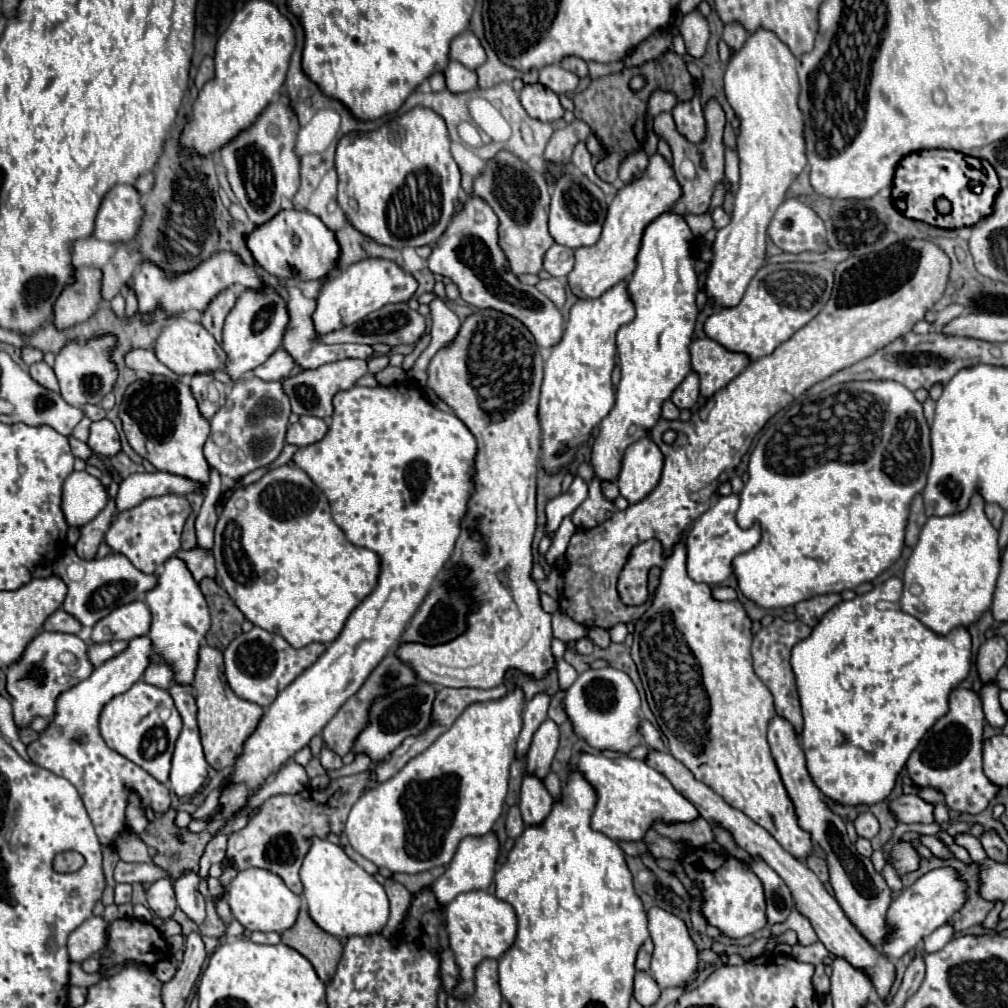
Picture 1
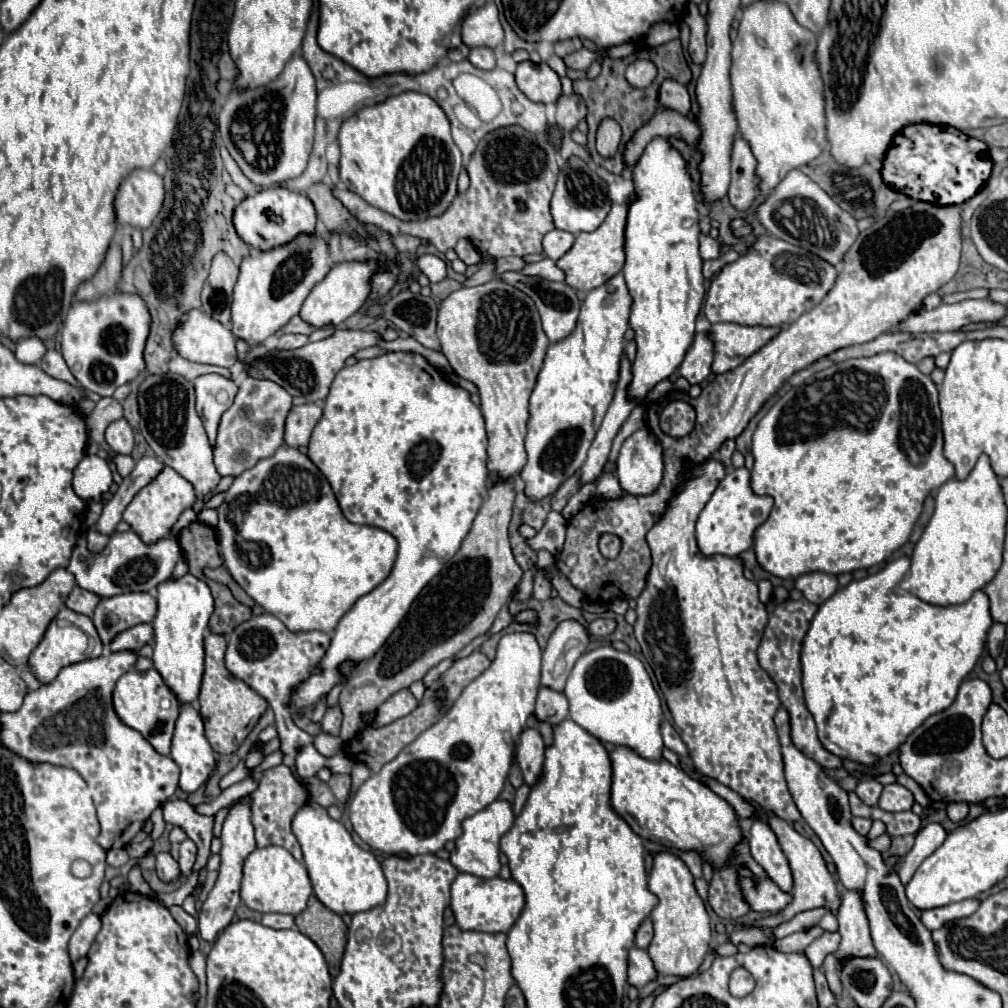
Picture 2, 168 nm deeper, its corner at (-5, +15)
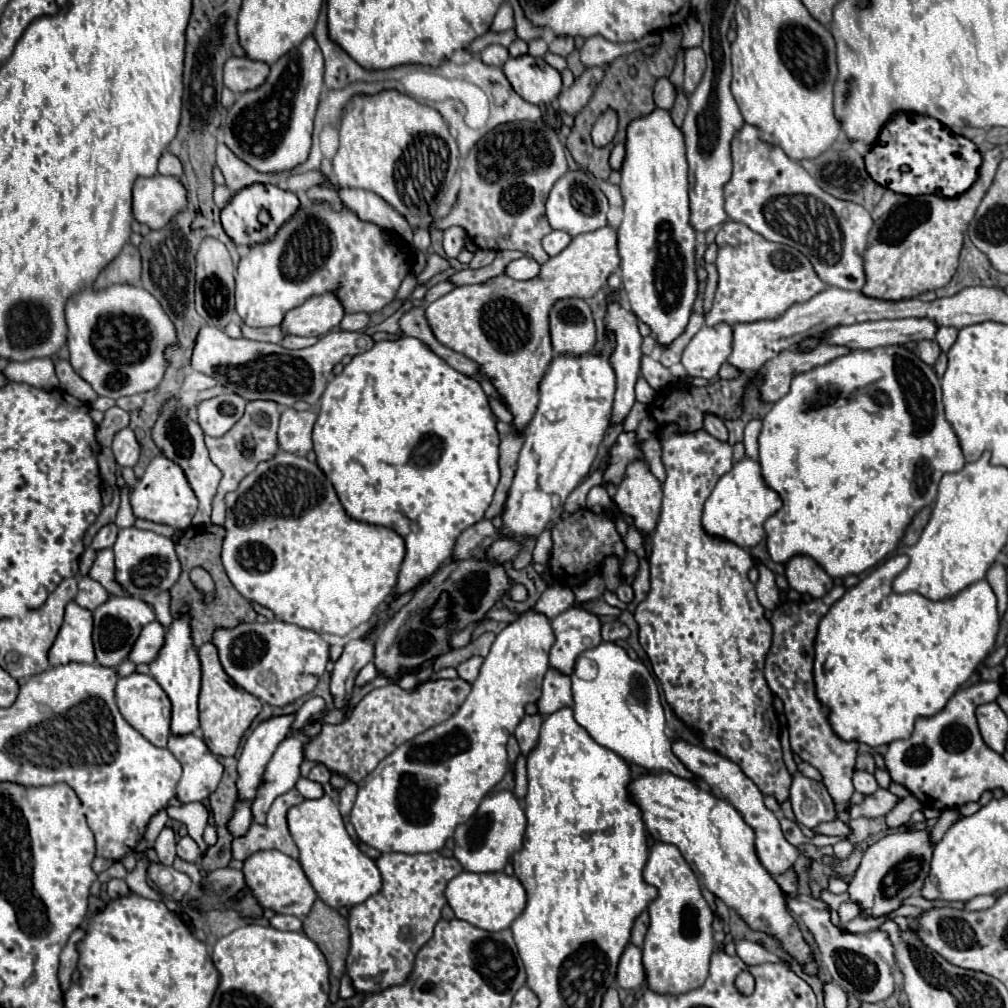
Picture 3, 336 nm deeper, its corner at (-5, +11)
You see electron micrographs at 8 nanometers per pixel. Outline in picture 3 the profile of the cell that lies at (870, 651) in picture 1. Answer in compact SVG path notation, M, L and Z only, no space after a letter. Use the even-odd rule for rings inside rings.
M897 554L897 556L891 556L887 562L883 562L881 566L877 566L867 578L863 578L857 586L849 588L845 592L845 596L841 600L837 600L829 612L821 618L819 622L819 630L817 630L817 638L815 638L815 662L813 662L813 680L815 680L815 694L817 694L817 700L827 706L829 714L827 714L827 720L833 728L833 732L845 740L845 742L861 742L861 744L867 744L871 748L877 748L881 744L891 744L895 740L903 740L903 738L909 738L913 734L913 726L915 726L915 720L917 718L931 718L935 716L937 712L941 712L945 708L945 704L949 702L949 698L955 694L955 690L969 680L969 676L975 672L975 668L987 658L987 654L991 652L993 644L995 644L995 636L997 636L997 630L999 630L999 616L997 616L997 600L995 600L995 594L991 590L991 586L987 584L987 580L981 580L981 582L975 582L971 586L967 586L961 594L957 594L955 598L947 598L947 600L939 600L939 602L933 602L933 600L927 600L925 596L917 594L917 592L909 592L909 594L895 594L891 590L891 584L895 580L895 576L899 576L909 564L909 558L905 554Z

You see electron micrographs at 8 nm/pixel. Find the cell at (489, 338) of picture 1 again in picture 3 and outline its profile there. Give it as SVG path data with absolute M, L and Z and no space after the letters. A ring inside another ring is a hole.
M603 226L595 232L579 234L571 240L571 244L557 254L555 258L549 258L547 264L541 266L541 272L533 280L513 280L507 274L495 276L483 284L475 286L457 286L447 296L431 302L427 306L427 320L431 324L431 330L435 338L445 344L447 348L467 356L479 366L479 374L485 376L493 388L499 394L499 400L507 406L507 410L513 414L511 430L521 434L529 420L533 418L539 402L537 384L547 370L547 364L553 358L553 348L549 340L549 306L555 300L561 298L591 298L597 290L601 290L607 284L607 278L619 268L619 254L617 254L617 232L611 226Z

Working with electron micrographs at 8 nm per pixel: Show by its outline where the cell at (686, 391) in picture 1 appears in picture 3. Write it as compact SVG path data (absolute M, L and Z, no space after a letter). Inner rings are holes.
M703 326L689 346L685 348L681 362L691 378L715 378L727 356L731 354L731 326Z

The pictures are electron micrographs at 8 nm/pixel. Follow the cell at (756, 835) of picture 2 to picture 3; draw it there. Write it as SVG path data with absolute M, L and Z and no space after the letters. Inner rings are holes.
M673 738L673 754L685 764L687 770L691 770L695 776L701 776L703 782L707 782L717 798L725 798L727 802L731 802L731 804L743 814L745 822L755 830L755 850L757 850L757 858L759 858L759 862L763 864L763 868L765 868L769 874L779 876L779 874L785 874L787 870L791 870L795 858L799 856L799 848L791 846L791 844L785 840L785 836L783 836L783 832L781 832L781 828L779 828L779 820L775 818L775 814L773 814L771 810L767 810L767 808L763 806L763 794L761 794L759 788L741 772L741 768L739 768L735 762L731 762L731 760L727 760L727 758L723 758L723 756L719 756L719 754L707 750L707 748L687 744L687 742L683 742L681 738Z

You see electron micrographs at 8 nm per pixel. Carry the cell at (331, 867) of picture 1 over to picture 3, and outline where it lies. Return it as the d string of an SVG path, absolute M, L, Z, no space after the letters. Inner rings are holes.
M329 788L323 798L303 800L301 804L293 806L287 814L287 820L289 820L289 832L301 852L299 862L311 886L315 888L317 896L327 906L335 910L343 906L351 908L365 902L369 896L381 890L381 872L377 864L369 856L365 856L347 834L339 808L333 804L329 796Z

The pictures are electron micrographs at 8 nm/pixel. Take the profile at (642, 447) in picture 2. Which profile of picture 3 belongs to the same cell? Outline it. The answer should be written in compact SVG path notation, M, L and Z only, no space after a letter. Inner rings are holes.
M633 460L627 464L613 500L621 512L635 520L637 530L647 534L657 524L661 508L661 482L651 474L645 460Z

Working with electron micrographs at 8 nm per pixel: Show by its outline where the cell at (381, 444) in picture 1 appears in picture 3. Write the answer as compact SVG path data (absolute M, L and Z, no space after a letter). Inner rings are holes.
M401 336L395 342L377 342L375 348L353 356L343 372L327 384L313 428L317 464L331 480L345 512L353 520L387 526L405 540L405 560L391 600L429 578L445 558L453 556L457 536L483 520L499 482L497 448L495 416L481 386L447 366L411 336Z

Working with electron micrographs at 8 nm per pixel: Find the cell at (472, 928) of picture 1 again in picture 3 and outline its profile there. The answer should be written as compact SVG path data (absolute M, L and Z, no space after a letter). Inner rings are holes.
M461 872L447 884L445 896L455 912L455 918L465 920L487 932L499 932L509 928L511 922L523 912L527 902L523 884L515 876L507 876L505 872L493 872L493 874Z

